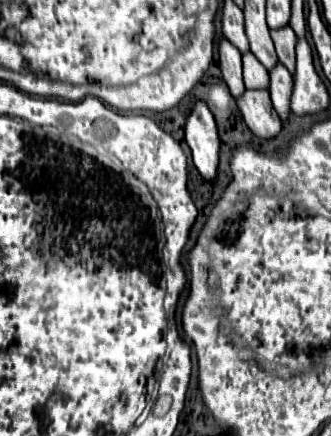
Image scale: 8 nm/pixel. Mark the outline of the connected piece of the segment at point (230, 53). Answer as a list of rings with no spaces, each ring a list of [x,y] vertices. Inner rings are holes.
[[[222,37],[218,43],[218,61],[222,79],[226,81],[230,93],[234,97],[240,97],[246,89],[242,83],[242,53],[236,51],[236,47],[226,37]]]

